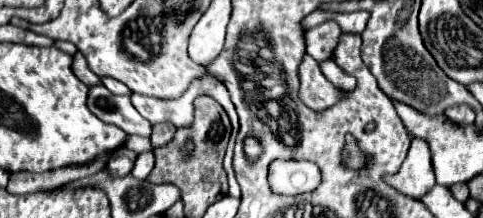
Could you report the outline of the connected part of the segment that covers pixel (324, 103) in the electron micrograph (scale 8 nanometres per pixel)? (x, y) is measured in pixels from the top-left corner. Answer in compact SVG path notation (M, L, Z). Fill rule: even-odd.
M309 54L303 56L303 62L299 66L299 82L299 98L307 108L315 112L331 108L341 96L341 90L321 74L317 60L313 60Z

